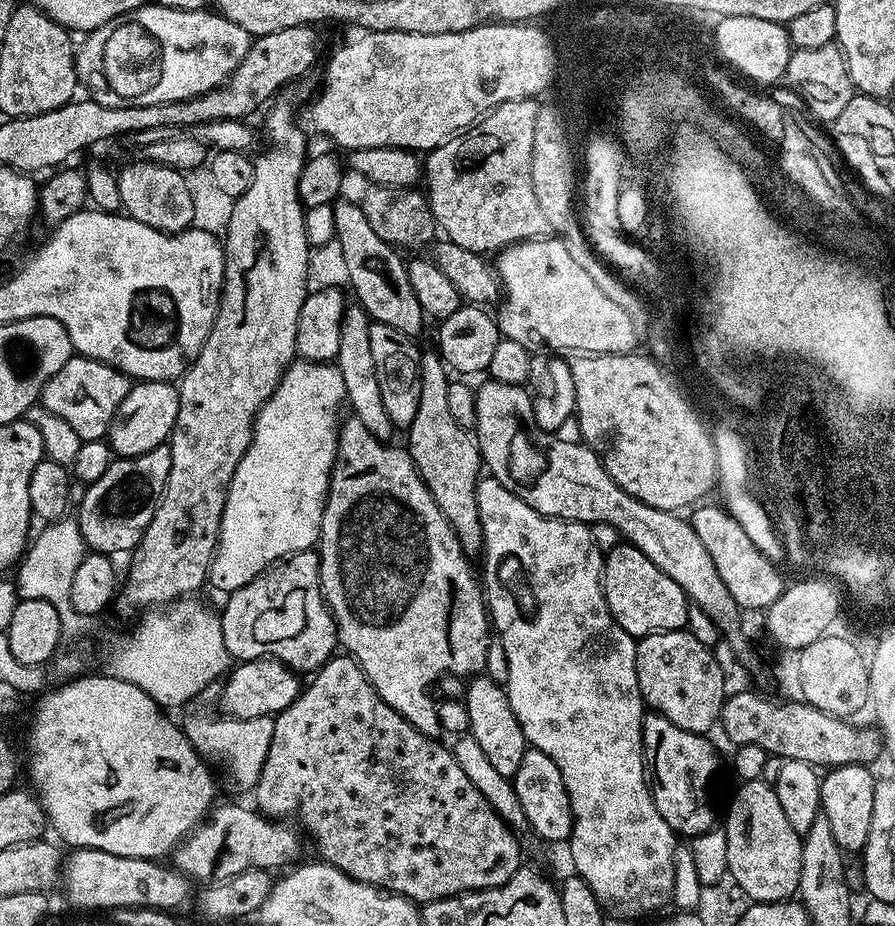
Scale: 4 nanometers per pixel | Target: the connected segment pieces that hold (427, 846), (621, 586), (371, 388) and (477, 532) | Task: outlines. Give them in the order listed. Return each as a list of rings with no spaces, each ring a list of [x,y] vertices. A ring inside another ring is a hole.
[[[347,654],[333,655],[332,659],[327,660],[321,668],[316,669],[314,675],[309,680],[312,681],[310,681],[309,684],[307,681],[307,683],[301,687],[300,696],[294,698],[294,702],[290,702],[290,706],[286,706],[286,710],[276,713],[273,719],[272,725],[274,726],[274,734],[270,738],[270,750],[266,754],[266,762],[262,766],[260,777],[254,789],[254,795],[256,795],[254,804],[263,816],[267,816],[268,819],[277,822],[291,822],[293,825],[299,826],[302,829],[303,835],[307,837],[307,839],[309,836],[309,838],[316,843],[316,852],[320,855],[317,857],[319,857],[323,863],[332,864],[338,870],[345,872],[350,878],[361,880],[364,884],[372,884],[374,887],[383,891],[391,892],[398,896],[404,896],[420,906],[429,904],[431,900],[445,900],[448,896],[460,896],[464,892],[481,892],[487,888],[497,888],[506,883],[508,879],[520,869],[522,860],[520,860],[520,844],[516,841],[517,833],[509,828],[507,822],[492,809],[490,802],[482,796],[482,790],[478,790],[478,786],[474,786],[474,782],[470,782],[470,778],[466,778],[466,773],[462,771],[462,766],[458,766],[458,762],[454,758],[451,747],[445,746],[445,748],[443,748],[443,746],[439,744],[441,742],[439,739],[422,734],[417,728],[410,726],[410,722],[406,722],[406,718],[402,718],[402,714],[398,714],[398,710],[391,708],[391,706],[378,695],[372,683],[368,681],[364,671],[360,669],[360,663],[358,663],[357,660],[352,659],[352,657]]]
[[[621,542],[607,549],[603,581],[610,614],[633,638],[649,636],[651,632],[679,632],[685,627],[690,601],[682,586],[670,574],[662,574],[633,544]]]
[[[352,302],[345,307],[342,318],[342,342],[338,345],[338,354],[334,363],[342,374],[347,407],[352,407],[351,411],[358,418],[358,422],[362,422],[362,426],[366,426],[366,430],[370,430],[370,434],[374,434],[374,438],[388,442],[393,439],[394,425],[390,420],[390,414],[386,414],[386,405],[382,403],[382,390],[378,390],[378,374],[374,370],[374,357],[370,351],[370,326],[372,323],[373,321],[369,320],[368,315],[364,313],[359,304]]]
[[[425,351],[420,357],[420,397],[418,398],[418,414],[414,414],[414,422],[406,429],[408,444],[406,451],[414,462],[422,482],[426,482],[426,490],[438,502],[438,510],[446,514],[446,522],[454,530],[458,542],[465,553],[479,553],[484,546],[482,522],[478,514],[478,498],[476,484],[482,475],[480,446],[471,431],[458,422],[454,422],[454,414],[450,414],[450,372],[439,351]]]

